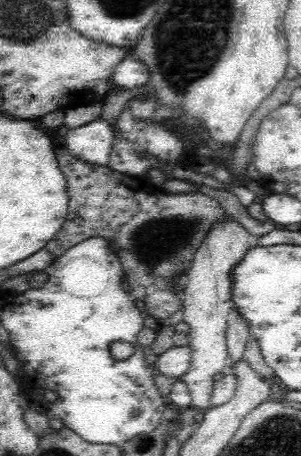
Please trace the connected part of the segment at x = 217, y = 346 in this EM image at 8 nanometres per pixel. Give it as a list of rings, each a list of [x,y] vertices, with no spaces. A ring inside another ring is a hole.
[[[235,220],[215,222],[207,238],[201,242],[193,254],[193,263],[188,269],[181,292],[183,322],[189,325],[188,347],[191,362],[189,370],[181,380],[189,388],[192,404],[199,410],[208,410],[212,406],[213,384],[220,377],[221,370],[229,364],[226,331],[233,317],[232,273],[241,263],[245,252],[251,248],[249,233]]]

